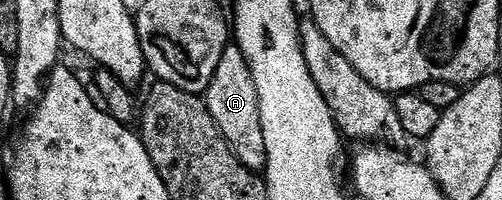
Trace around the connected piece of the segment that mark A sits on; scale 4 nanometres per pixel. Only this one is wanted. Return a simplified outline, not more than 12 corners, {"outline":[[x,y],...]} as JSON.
{"outline":[[239,46],[210,70],[206,101],[234,156],[268,165],[258,88]]}

